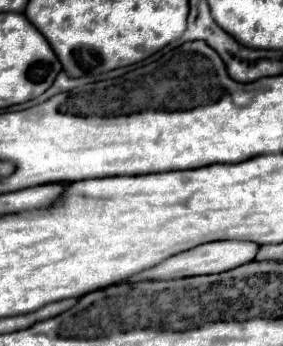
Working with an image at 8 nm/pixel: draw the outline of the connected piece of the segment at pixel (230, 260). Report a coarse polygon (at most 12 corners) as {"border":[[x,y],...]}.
{"border":[[214,241],[164,259],[128,281],[224,273],[254,259],[250,241]]}

